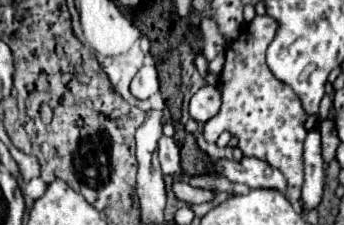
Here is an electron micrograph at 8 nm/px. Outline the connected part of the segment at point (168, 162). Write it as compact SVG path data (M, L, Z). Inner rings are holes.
M162 134L158 140L158 154L160 154L162 172L166 176L178 176L182 172L180 170L180 152L178 152L174 138L168 138Z

